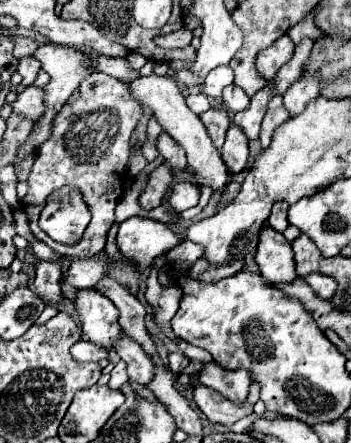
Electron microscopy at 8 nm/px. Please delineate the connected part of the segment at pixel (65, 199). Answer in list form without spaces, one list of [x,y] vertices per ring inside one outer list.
[[[64,186],[48,196],[38,226],[60,244],[76,244],[90,222],[90,210],[74,186]]]

